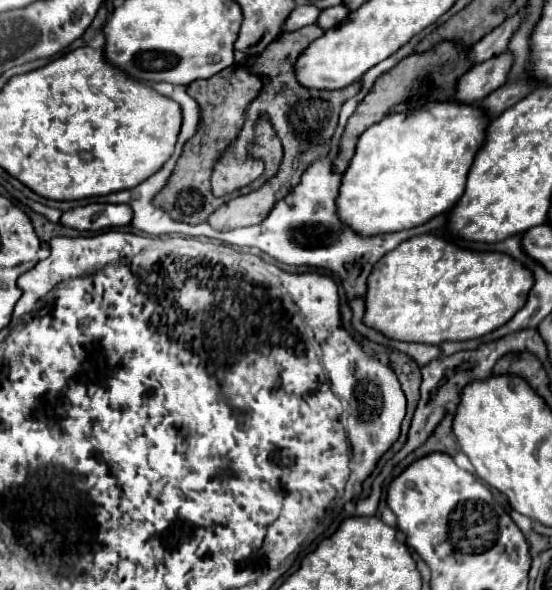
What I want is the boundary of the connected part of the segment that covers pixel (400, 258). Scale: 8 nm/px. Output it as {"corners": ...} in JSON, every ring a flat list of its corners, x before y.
{"corners":[[423,234,387,252,369,274,363,324,391,340,433,344,481,338,513,316,533,286,533,276,501,252,463,250]]}

